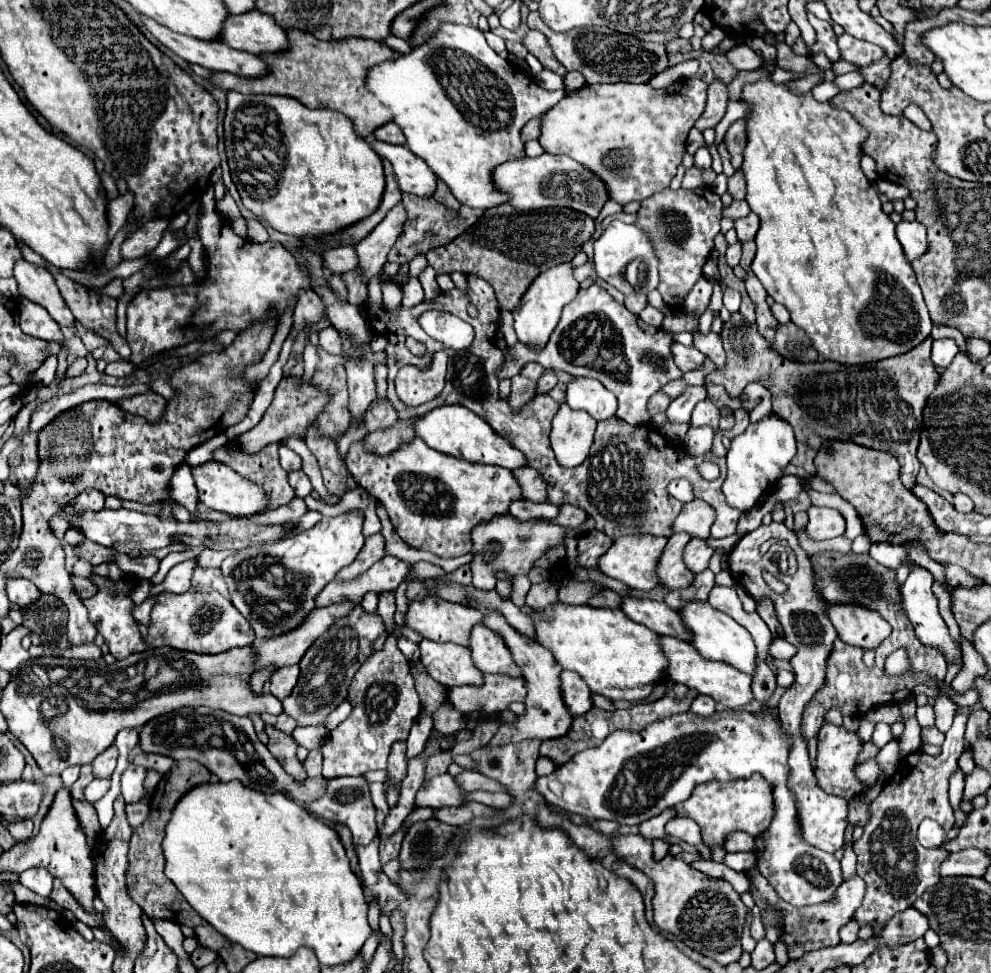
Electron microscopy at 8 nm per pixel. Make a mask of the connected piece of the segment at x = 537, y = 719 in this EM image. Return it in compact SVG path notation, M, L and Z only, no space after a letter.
M485 614L485 626L497 630L499 636L503 636L503 640L507 642L507 646L515 658L515 664L521 666L523 678L527 682L525 712L521 716L517 716L515 722L501 724L499 732L493 736L489 746L501 746L507 742L523 742L523 740L531 740L531 738L551 740L551 738L561 738L563 734L567 734L571 728L571 722L573 722L573 714L567 710L567 706L563 702L563 692L561 692L561 682L559 682L559 674L563 668L559 666L555 656L549 650L545 650L541 644L529 640L527 636L519 634L517 630L511 630L511 626L507 626L507 622L503 620L501 614Z

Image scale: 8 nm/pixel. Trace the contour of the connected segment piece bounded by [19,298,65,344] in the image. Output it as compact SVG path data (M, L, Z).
M21 298L21 310L19 310L19 318L21 318L21 330L33 338L41 338L47 342L57 342L63 344L63 334L59 324L49 316L49 312L45 308L41 308L35 302L29 302L25 298Z

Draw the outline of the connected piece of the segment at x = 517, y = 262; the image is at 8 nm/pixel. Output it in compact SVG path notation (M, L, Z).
M503 204L499 208L485 210L483 218L479 218L471 230L443 248L429 250L425 258L429 266L437 270L437 274L451 274L451 270L459 270L491 282L499 308L511 312L519 304L529 284L541 272L555 264L573 260L593 232L595 222L571 208L543 208L525 212L511 204Z

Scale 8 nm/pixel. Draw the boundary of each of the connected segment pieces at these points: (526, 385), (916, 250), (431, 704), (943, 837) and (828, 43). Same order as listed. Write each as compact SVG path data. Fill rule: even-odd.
M525 376L511 378L511 394L509 394L509 406L517 414L523 406L527 406L537 396L537 382L529 380Z
M901 220L897 224L897 238L905 250L905 256L909 262L919 258L927 250L927 238L925 238L925 226L917 220L907 222Z
M415 664L411 668L413 672L413 678L415 678L415 688L419 692L419 698L421 698L421 706L423 706L423 714L425 716L431 716L447 698L447 688L439 686L439 682L435 682L427 670L423 670L423 666Z
M923 820L919 826L919 832L917 832L917 838L919 838L921 846L925 846L925 848L939 848L943 842L955 839L958 833L958 828L945 832L937 822Z
M811 12L807 14L807 18L809 18L811 26L813 26L815 32L817 32L817 40L815 40L815 44L811 46L811 52L813 52L813 54L823 52L831 62L839 62L839 60L841 60L841 52L839 52L839 46L837 46L837 34L833 32L833 24L815 18Z

